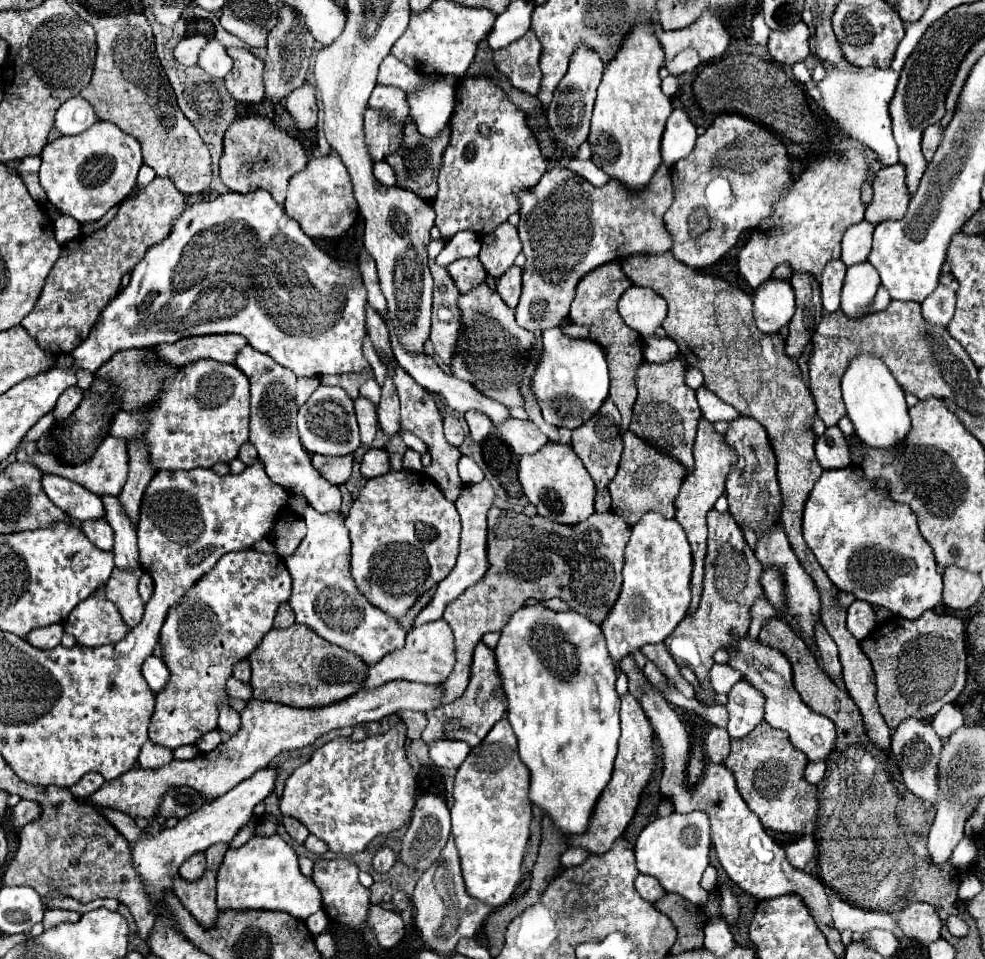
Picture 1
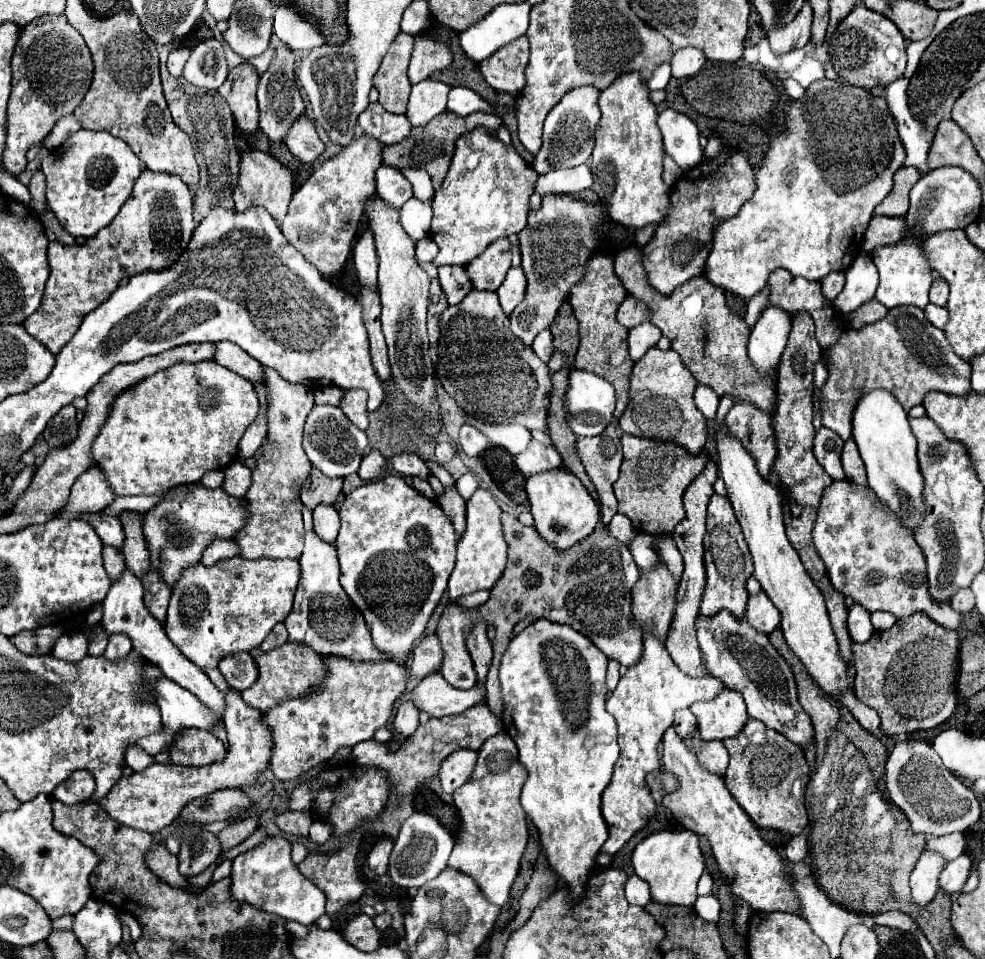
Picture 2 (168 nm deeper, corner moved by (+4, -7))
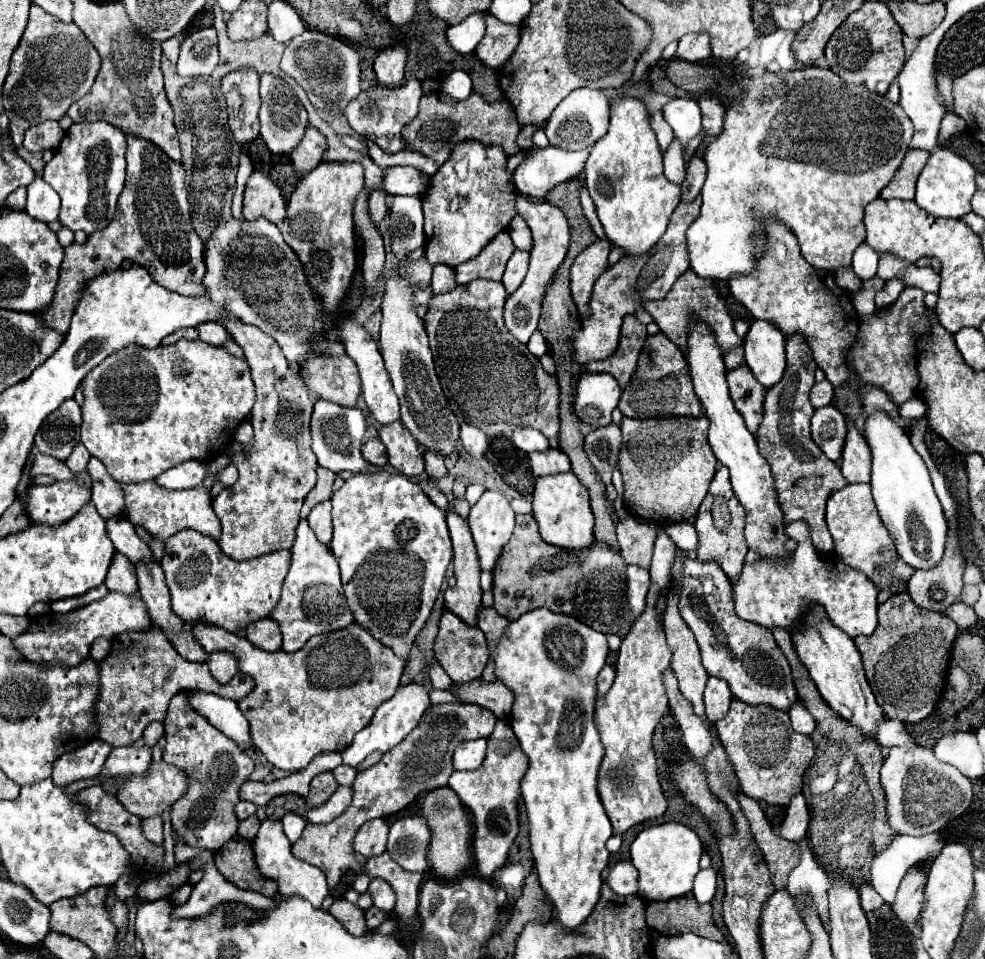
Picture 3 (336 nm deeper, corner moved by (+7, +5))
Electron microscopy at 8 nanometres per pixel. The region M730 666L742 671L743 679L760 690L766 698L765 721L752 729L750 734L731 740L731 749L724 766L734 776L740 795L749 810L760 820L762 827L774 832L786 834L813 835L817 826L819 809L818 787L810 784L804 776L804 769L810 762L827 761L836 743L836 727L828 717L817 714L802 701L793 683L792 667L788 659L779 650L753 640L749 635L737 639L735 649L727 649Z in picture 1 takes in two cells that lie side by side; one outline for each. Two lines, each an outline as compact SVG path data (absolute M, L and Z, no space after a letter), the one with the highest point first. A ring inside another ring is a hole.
M749 635L737 639L735 649L727 649L730 666L742 671L743 679L760 690L766 698L765 722L789 735L794 748L805 754L810 762L827 761L836 743L836 727L828 717L817 714L802 701L793 683L792 667L779 650L753 640Z
M762 721L747 736L731 740L730 753L723 764L764 829L803 836L813 835L819 809L818 787L804 776L808 763L805 754L792 746L786 732Z

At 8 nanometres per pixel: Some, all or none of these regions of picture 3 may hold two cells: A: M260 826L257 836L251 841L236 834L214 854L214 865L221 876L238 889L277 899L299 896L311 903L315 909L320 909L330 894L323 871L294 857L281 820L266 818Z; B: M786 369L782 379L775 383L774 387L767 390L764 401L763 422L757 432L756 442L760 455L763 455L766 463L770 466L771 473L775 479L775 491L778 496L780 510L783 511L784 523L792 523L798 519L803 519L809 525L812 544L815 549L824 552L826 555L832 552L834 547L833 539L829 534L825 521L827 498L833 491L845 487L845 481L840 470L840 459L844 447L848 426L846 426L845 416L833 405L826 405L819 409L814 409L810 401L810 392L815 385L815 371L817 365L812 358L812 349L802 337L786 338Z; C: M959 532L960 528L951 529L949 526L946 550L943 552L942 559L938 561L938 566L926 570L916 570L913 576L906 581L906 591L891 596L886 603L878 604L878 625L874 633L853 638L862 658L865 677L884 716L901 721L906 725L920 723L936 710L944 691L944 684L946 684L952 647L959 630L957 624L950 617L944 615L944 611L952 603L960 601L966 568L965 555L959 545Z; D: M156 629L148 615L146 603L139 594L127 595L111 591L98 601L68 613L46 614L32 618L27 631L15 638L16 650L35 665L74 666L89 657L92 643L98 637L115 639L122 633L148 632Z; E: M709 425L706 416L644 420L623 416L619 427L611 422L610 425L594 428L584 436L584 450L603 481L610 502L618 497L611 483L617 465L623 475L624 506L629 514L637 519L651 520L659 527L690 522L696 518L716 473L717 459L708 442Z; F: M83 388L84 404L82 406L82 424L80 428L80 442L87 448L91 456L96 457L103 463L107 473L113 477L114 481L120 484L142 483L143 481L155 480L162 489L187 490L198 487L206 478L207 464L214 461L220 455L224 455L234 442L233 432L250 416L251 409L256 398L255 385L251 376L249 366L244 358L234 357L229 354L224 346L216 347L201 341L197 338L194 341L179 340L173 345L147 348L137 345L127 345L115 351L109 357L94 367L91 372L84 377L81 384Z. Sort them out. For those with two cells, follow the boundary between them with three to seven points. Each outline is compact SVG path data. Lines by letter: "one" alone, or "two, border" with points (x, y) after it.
A: two, border (250, 841), (253, 864), (263, 877), (274, 881), (277, 888), (276, 896)
B: two, border (815, 409), (809, 421), (810, 437), (820, 450), (838, 465)
C: two, border (907, 590), (910, 598), (923, 609), (935, 610), (943, 614)
D: one
E: two, border (620, 426), (621, 444), (616, 464)
F: two, border (206, 464), (194, 459), (187, 460), (167, 468), (155, 479)

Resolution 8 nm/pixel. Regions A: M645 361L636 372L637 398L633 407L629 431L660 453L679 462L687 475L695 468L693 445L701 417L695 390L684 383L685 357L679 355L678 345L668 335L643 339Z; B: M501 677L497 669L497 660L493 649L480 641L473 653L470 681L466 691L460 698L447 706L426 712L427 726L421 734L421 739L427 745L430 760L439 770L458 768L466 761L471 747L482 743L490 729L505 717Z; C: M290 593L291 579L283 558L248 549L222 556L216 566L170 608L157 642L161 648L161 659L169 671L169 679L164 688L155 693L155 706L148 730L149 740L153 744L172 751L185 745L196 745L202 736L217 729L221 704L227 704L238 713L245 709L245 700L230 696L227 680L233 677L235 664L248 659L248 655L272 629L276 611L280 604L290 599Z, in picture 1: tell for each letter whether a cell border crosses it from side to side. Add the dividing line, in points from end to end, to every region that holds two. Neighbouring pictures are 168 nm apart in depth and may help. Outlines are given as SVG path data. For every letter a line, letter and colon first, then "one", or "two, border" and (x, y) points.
A: two, border (678, 356), (664, 363), (645, 361)
B: two, border (427, 745), (434, 739), (454, 739), (463, 740), (471, 746)
C: one

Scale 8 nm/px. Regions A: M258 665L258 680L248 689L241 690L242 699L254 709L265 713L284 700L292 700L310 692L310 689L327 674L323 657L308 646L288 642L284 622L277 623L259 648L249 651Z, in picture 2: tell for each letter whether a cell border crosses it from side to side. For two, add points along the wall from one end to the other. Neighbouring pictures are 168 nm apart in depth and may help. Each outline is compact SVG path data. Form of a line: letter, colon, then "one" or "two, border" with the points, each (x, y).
A: two, border (287, 642), (266, 651), (259, 649)

